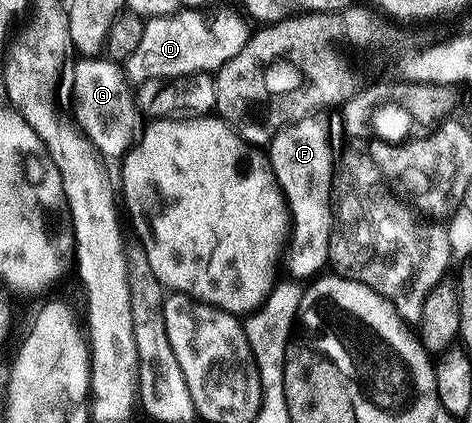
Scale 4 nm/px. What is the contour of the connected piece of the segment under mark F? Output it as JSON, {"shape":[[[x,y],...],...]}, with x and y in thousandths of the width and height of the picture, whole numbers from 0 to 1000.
{"shape":[[[659,272],[625,296],[608,296],[568,345],[572,404],[610,496],[614,600],[606,608],[606,636],[623,660],[657,660],[680,648],[693,634],[699,603],[699,423],[708,414],[712,362],[699,355],[699,324],[678,279]]]}

